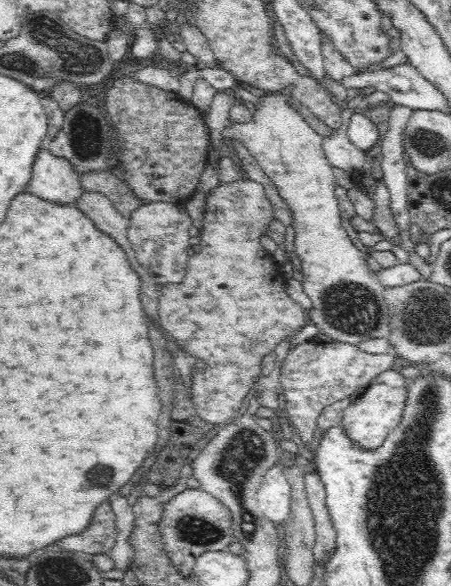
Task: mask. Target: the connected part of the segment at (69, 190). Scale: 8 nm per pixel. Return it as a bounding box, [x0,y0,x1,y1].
[26,150,83,205]

